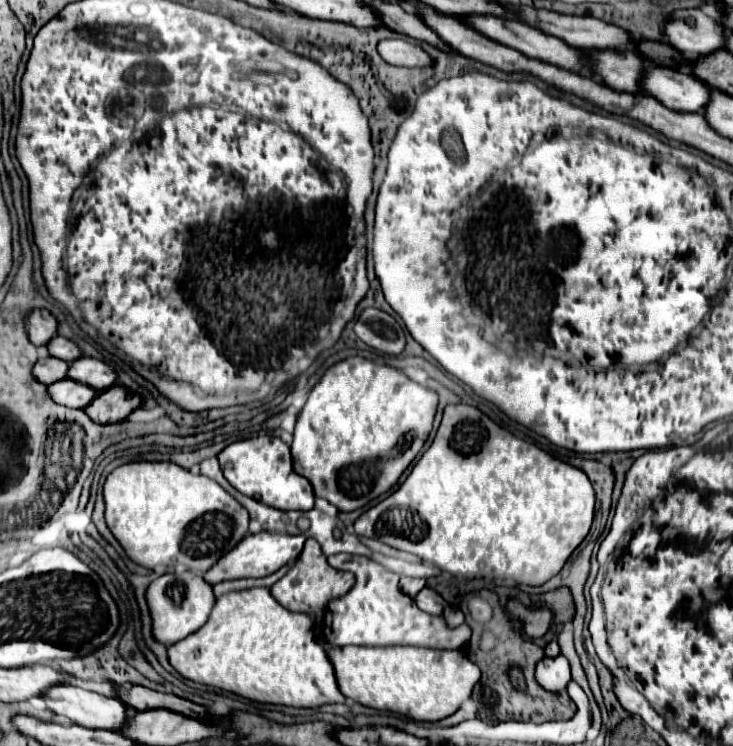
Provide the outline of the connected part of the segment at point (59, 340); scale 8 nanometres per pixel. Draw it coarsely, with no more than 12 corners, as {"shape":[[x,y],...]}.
{"shape":[[62,336],[46,344],[50,356],[74,362],[82,356],[72,340]]}

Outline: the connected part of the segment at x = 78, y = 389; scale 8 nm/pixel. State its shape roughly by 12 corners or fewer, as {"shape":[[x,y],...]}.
{"shape":[[68,378],[48,386],[50,398],[68,408],[84,408],[96,390]]}

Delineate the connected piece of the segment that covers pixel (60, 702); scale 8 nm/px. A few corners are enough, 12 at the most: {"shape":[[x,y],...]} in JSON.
{"shape":[[74,684],[52,686],[48,710],[86,728],[118,730],[132,712]]}

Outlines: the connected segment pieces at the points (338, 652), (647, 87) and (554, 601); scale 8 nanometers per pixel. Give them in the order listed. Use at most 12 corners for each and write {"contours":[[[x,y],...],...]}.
{"contours":[[[322,644],[342,694],[438,722],[480,668],[462,650]],[[646,66],[642,94],[702,112],[710,88],[692,74]],[[568,588],[542,596],[554,612],[554,626],[572,622],[574,602]]]}

